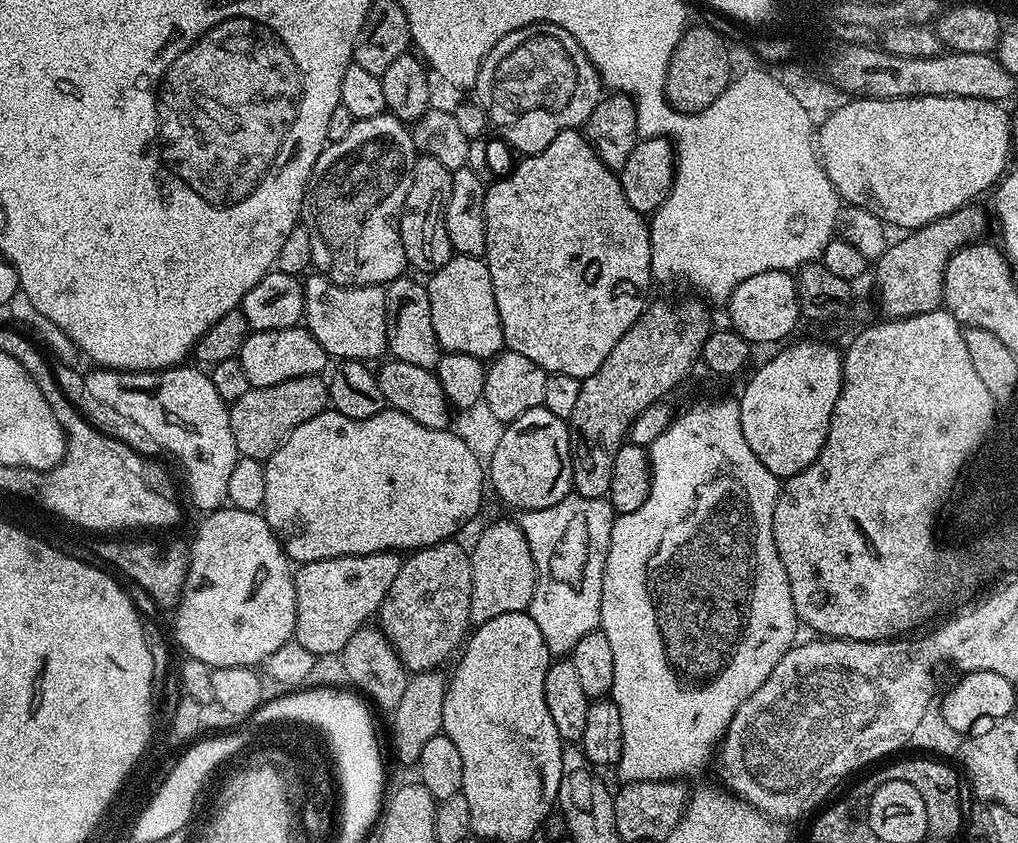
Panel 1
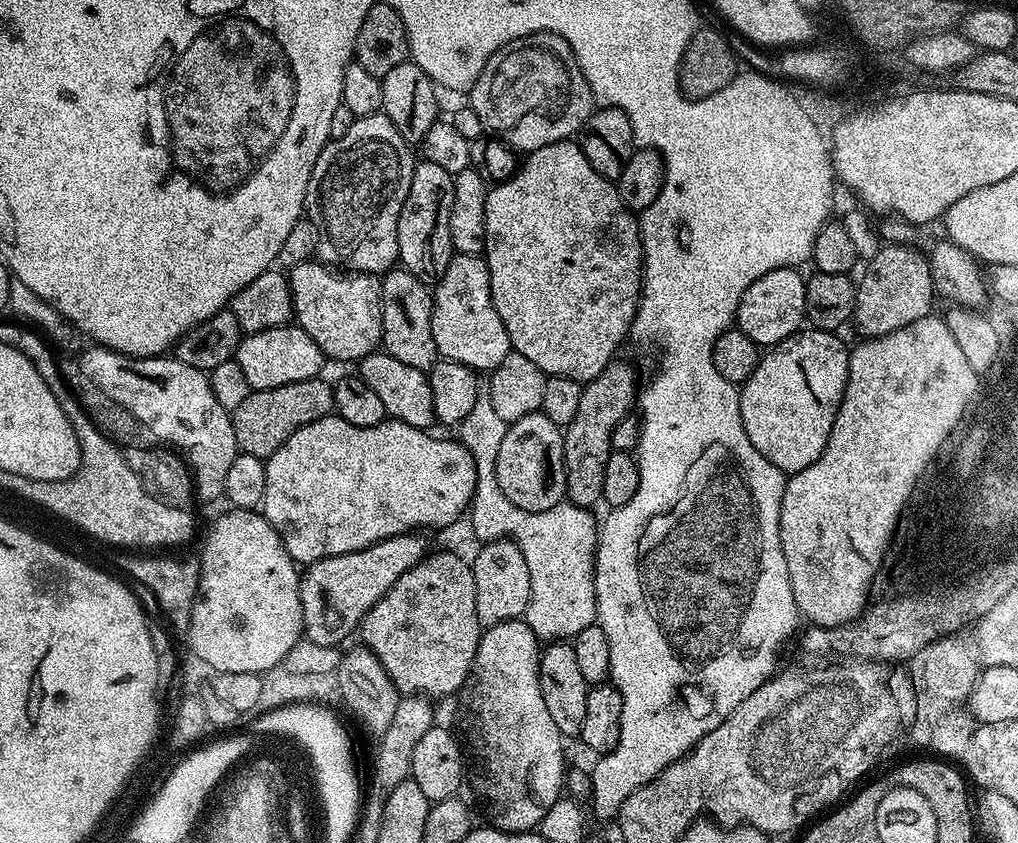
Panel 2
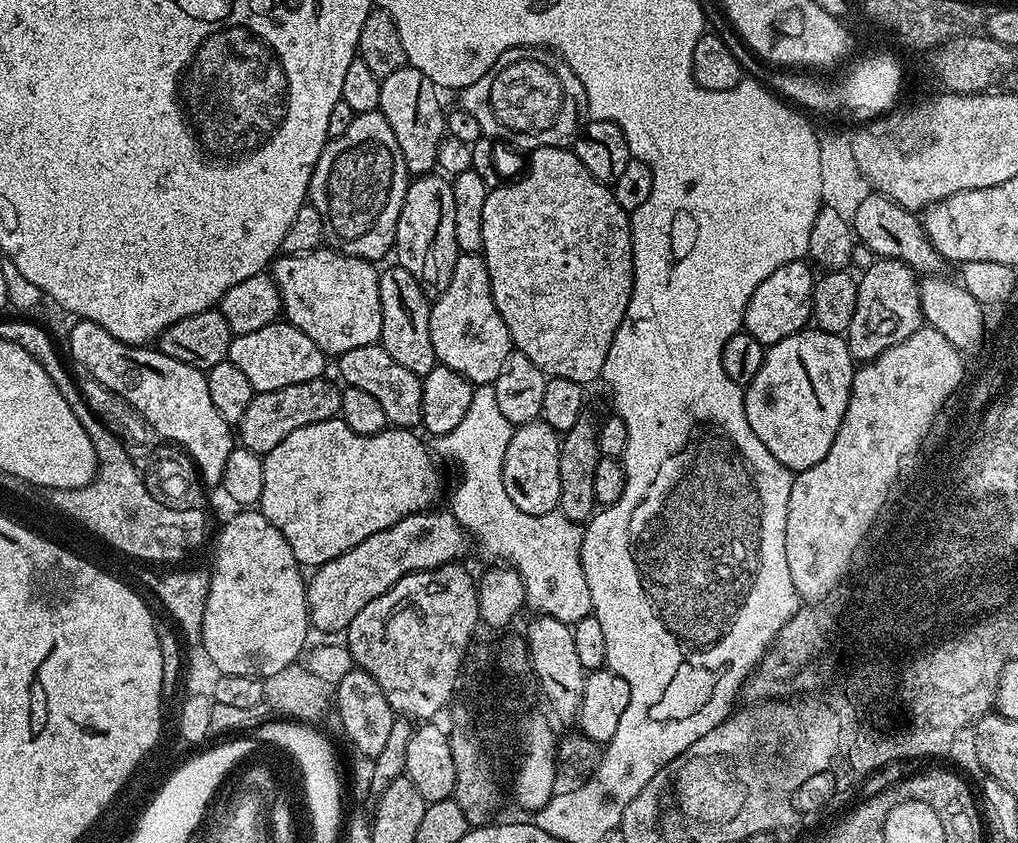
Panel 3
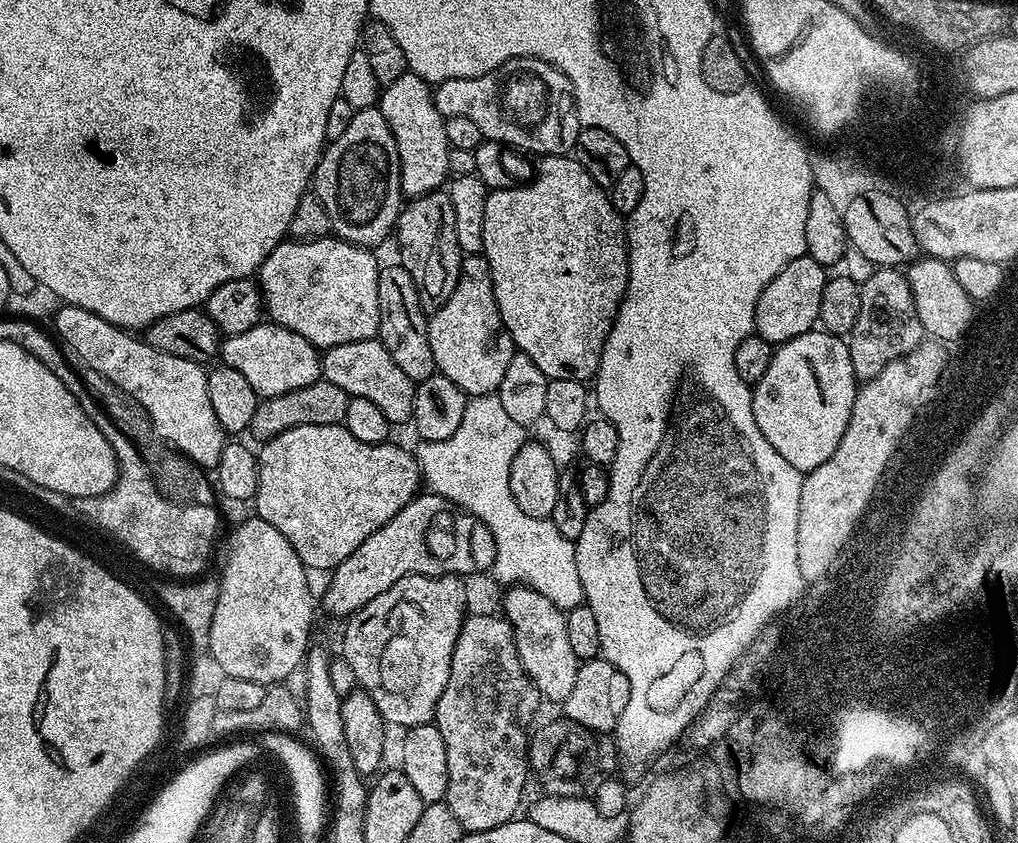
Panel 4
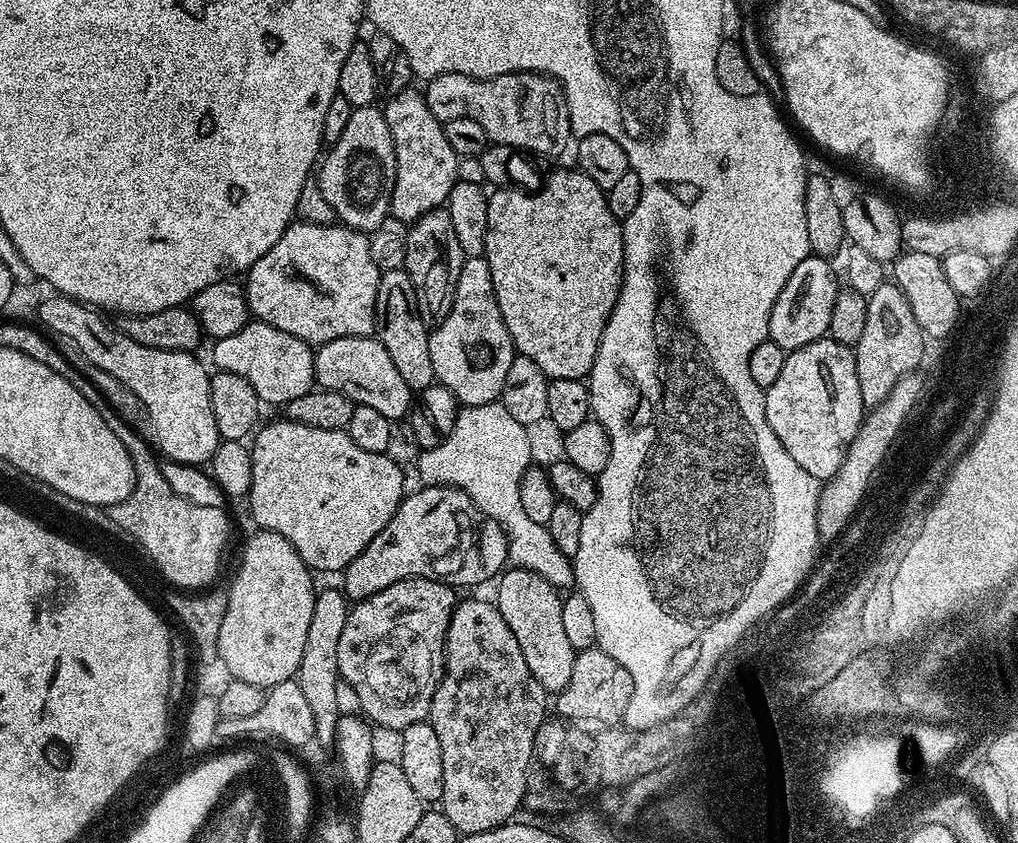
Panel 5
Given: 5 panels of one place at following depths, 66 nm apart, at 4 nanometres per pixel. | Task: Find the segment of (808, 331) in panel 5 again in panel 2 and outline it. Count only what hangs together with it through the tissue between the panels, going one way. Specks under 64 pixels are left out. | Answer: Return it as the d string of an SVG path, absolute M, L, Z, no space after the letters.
M779 268L770 274L762 274L742 294L742 302L736 311L735 327L746 334L746 338L754 338L761 346L771 346L782 342L787 336L801 331L806 320L806 276L796 268Z

